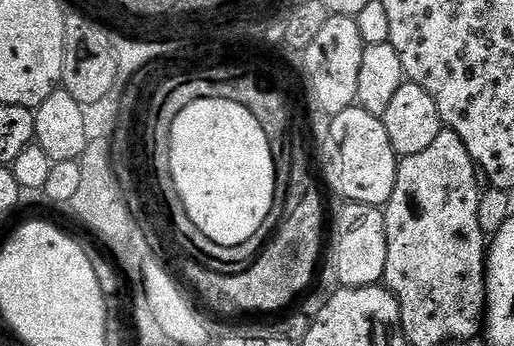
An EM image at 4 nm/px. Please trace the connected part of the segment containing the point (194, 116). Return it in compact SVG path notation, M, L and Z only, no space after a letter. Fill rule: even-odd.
M198 99L195 103L188 104L179 113L176 121L172 121L172 129L170 130L170 168L172 169L174 188L188 213L188 217L192 217L192 225L196 225L196 229L200 233L204 233L204 237L208 237L208 241L212 241L216 245L243 242L244 239L251 237L251 232L254 232L259 223L262 223L263 215L274 209L276 169L274 168L274 154L270 148L270 142L264 129L260 129L260 121L256 121L256 117L252 117L252 113L248 113L248 109L244 109L244 105L231 99Z

